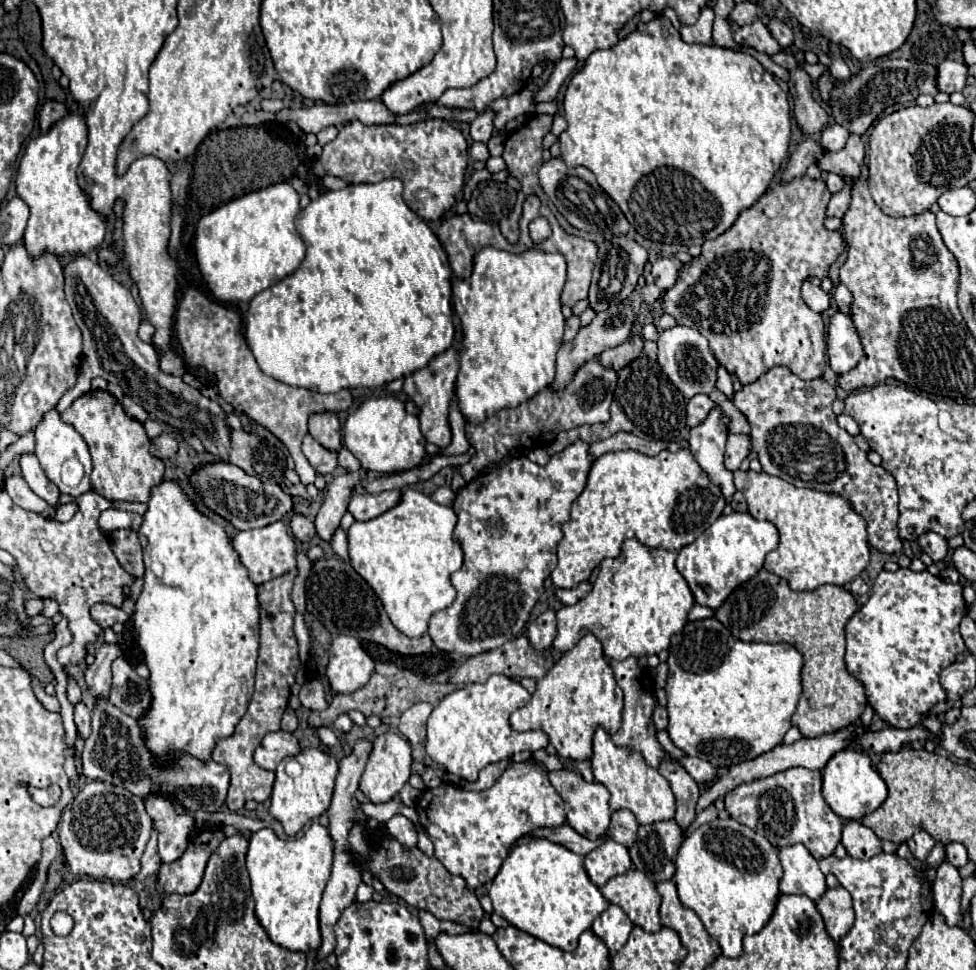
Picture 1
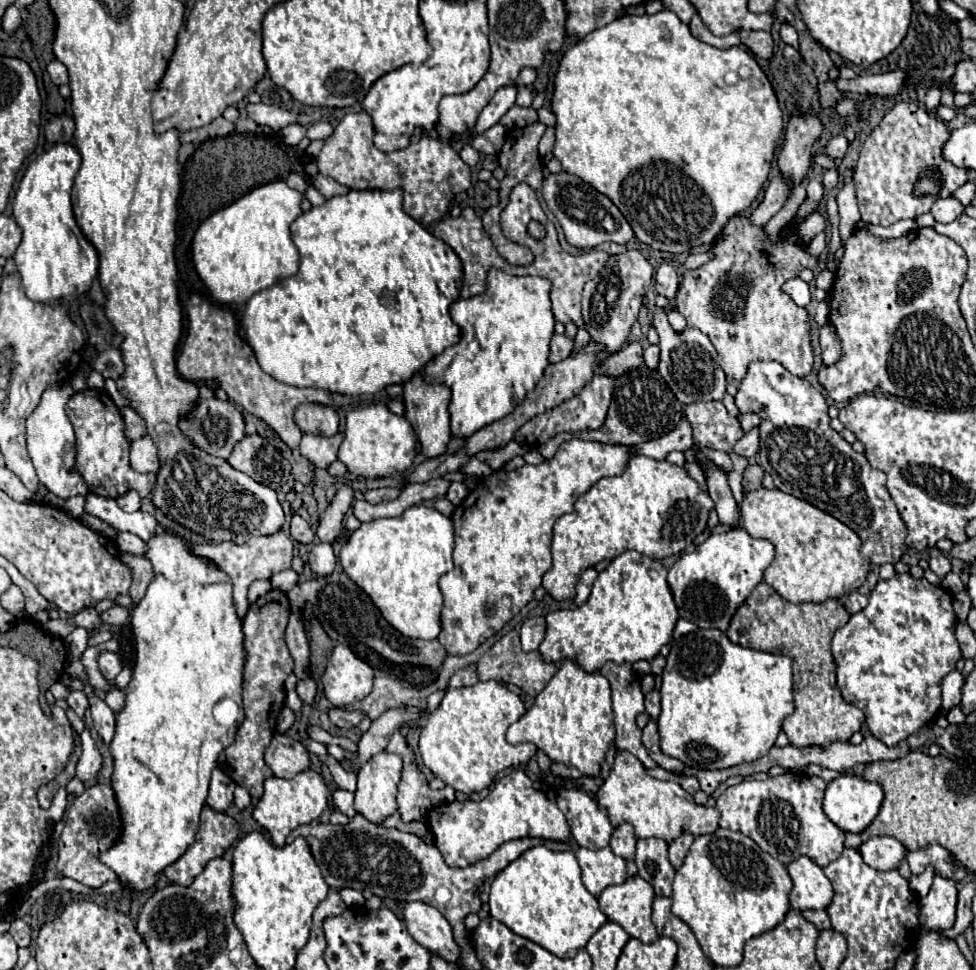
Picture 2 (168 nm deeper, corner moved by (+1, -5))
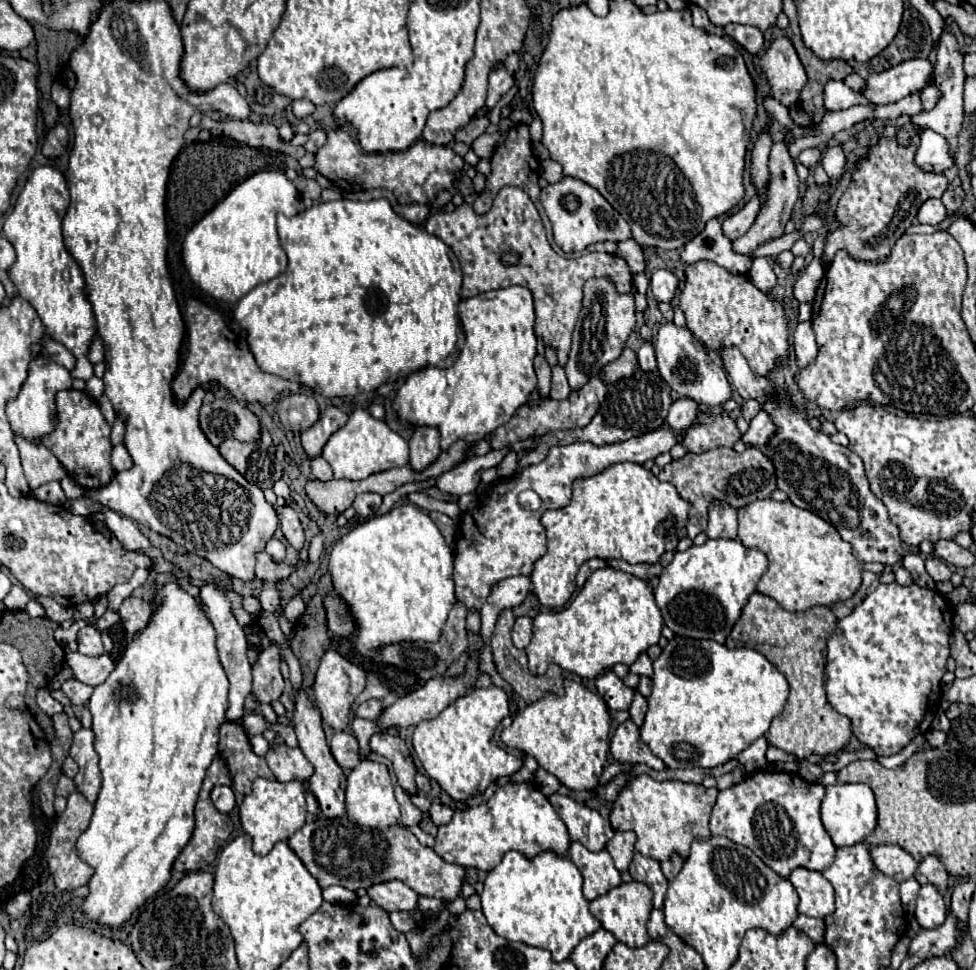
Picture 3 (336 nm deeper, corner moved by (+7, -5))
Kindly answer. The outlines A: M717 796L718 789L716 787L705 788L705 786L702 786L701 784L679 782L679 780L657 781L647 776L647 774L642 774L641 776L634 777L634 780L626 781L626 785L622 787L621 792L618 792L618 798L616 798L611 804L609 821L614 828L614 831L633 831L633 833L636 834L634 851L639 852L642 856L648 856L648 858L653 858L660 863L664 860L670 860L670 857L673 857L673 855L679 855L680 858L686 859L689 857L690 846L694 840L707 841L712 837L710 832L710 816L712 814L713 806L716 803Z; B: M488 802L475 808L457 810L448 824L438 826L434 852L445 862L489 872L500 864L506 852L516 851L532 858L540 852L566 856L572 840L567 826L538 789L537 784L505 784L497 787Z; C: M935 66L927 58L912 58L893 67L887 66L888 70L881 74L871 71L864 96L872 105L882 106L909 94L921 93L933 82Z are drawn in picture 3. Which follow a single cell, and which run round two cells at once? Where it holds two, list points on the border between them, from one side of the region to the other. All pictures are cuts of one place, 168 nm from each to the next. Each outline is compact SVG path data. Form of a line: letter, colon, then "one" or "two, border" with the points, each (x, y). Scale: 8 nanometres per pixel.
A: one
B: one
C: one

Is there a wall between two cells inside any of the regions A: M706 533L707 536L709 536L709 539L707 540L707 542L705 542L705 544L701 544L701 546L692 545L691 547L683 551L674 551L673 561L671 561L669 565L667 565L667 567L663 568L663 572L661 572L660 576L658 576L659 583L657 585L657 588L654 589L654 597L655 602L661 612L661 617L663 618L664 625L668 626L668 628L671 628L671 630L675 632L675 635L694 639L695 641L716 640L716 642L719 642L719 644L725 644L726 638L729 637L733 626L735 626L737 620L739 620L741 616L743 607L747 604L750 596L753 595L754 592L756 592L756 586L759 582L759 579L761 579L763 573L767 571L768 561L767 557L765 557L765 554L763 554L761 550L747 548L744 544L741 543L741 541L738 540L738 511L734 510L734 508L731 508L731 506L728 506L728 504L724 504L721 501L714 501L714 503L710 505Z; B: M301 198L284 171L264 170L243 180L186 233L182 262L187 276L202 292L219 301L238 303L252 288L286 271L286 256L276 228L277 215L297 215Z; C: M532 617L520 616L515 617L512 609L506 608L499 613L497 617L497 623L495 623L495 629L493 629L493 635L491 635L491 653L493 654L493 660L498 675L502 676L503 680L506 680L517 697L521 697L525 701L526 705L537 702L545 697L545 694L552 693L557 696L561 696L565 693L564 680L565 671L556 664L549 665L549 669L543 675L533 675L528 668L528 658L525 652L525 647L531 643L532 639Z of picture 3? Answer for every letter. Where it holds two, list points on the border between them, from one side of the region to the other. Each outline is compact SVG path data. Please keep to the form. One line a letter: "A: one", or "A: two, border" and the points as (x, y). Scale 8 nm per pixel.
A: two, border (709, 539), (718, 537), (737, 539)
B: one
C: two, border (516, 617), (510, 627), (510, 639), (515, 646), (523, 649)

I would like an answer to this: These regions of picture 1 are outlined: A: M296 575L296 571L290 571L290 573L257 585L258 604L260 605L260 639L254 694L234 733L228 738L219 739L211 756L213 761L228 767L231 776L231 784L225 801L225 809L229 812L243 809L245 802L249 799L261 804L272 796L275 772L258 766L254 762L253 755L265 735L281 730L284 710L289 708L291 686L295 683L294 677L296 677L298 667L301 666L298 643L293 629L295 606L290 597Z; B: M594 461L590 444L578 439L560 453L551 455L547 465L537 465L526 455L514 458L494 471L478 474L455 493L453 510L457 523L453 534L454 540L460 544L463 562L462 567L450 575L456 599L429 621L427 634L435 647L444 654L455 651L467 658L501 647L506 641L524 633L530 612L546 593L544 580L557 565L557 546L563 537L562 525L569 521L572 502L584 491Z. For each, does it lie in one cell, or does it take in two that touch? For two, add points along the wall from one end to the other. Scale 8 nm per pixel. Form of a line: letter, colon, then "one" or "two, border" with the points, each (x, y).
A: one
B: one

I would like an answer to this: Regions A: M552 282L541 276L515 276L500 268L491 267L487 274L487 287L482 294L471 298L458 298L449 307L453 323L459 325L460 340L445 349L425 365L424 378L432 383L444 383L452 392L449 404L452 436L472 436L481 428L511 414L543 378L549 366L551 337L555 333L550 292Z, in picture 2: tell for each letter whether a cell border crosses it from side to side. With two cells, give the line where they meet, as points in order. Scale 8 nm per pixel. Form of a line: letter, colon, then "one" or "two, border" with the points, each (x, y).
A: one

